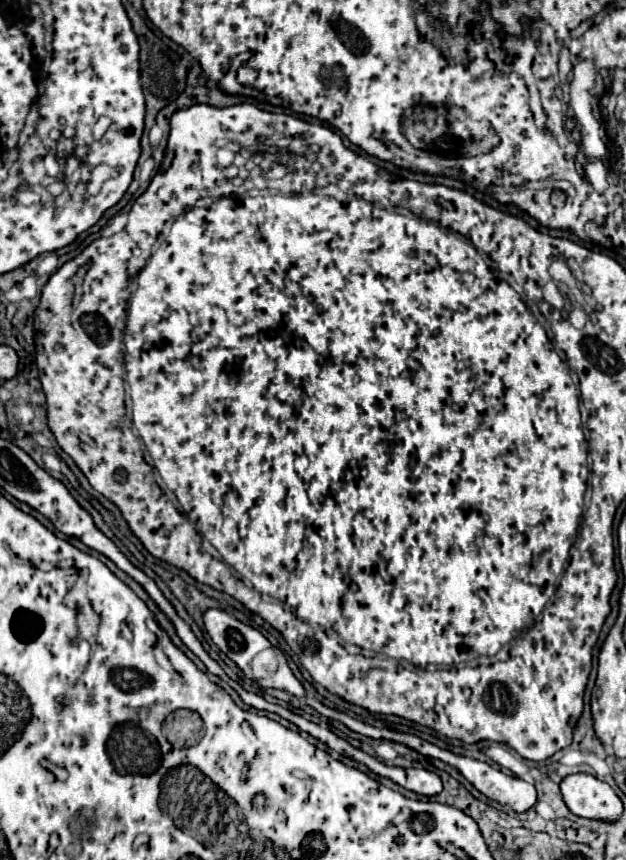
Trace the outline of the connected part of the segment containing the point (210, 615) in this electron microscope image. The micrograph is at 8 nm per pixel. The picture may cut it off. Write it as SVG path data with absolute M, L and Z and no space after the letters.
M208 609L204 613L204 625L218 649L224 651L244 671L246 677L254 679L250 663L256 653L272 649L272 643L260 631L244 625L222 609Z

